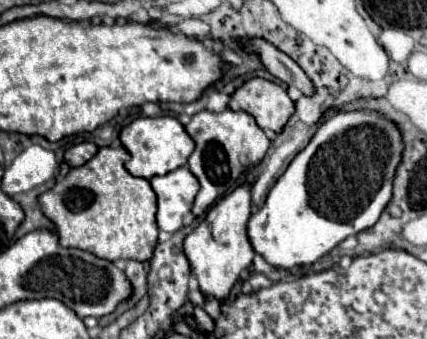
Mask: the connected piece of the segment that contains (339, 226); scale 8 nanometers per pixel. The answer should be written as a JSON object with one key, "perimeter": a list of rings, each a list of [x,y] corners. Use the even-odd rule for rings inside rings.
{"perimeter":[[[374,110],[332,114],[270,188],[264,206],[250,216],[252,248],[276,268],[314,264],[344,238],[378,222],[392,198],[392,182],[402,154],[404,140],[396,122]]]}

